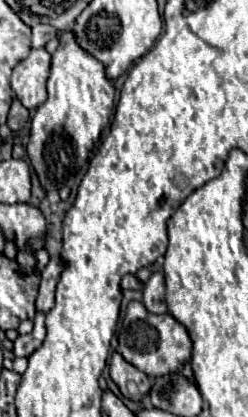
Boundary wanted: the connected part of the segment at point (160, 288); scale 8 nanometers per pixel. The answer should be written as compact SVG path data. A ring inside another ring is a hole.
M152 273L152 277L144 283L142 303L150 313L166 313L166 287L162 273Z

